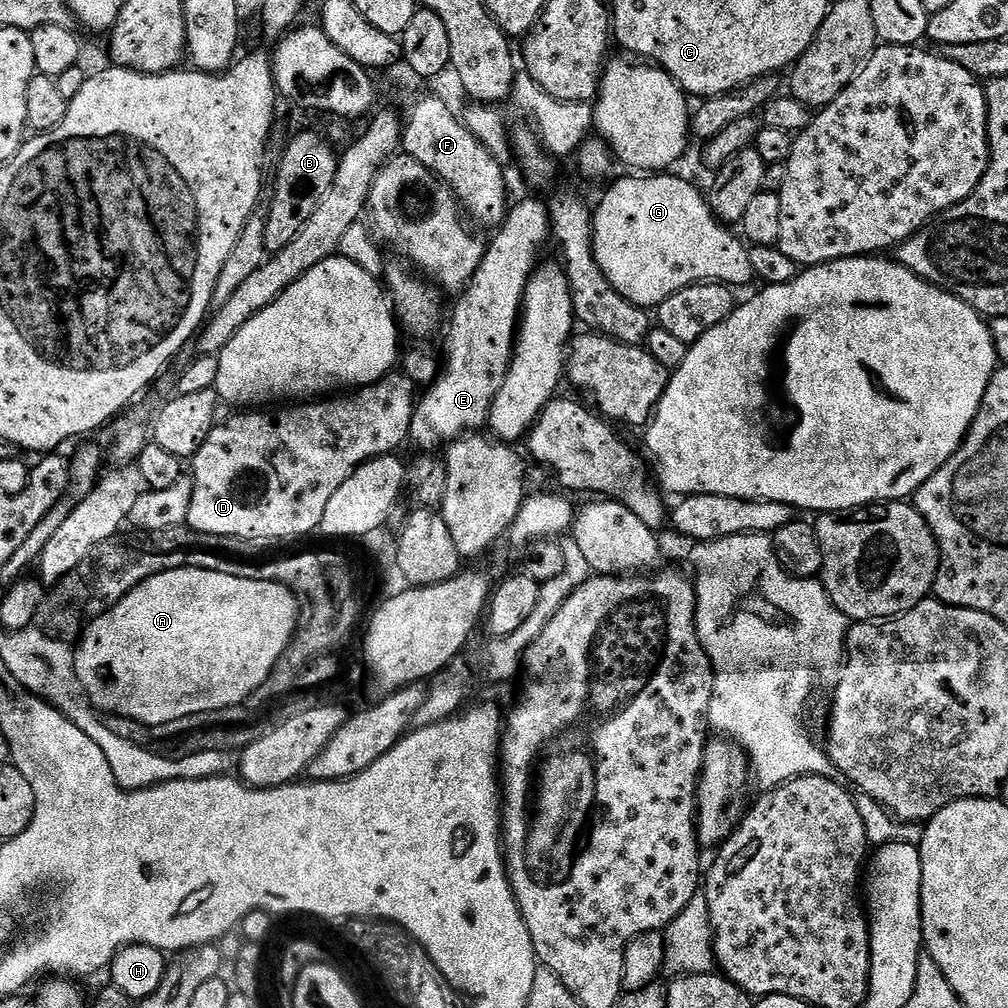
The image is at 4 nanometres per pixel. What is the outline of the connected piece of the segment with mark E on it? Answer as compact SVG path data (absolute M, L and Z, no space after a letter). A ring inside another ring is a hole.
M524 200L521 204L513 203L509 207L504 223L495 229L496 237L487 241L484 257L472 281L459 293L456 309L452 312L452 325L448 328L448 349L442 352L442 367L435 380L427 385L428 392L419 397L412 415L411 443L420 447L424 454L432 454L436 447L447 446L461 436L480 430L488 423L494 398L506 378L512 365L512 349L516 347L516 333L520 319L520 306L524 302L524 291L528 279L538 267L540 251L544 243L550 240L550 217L548 204L540 200Z

